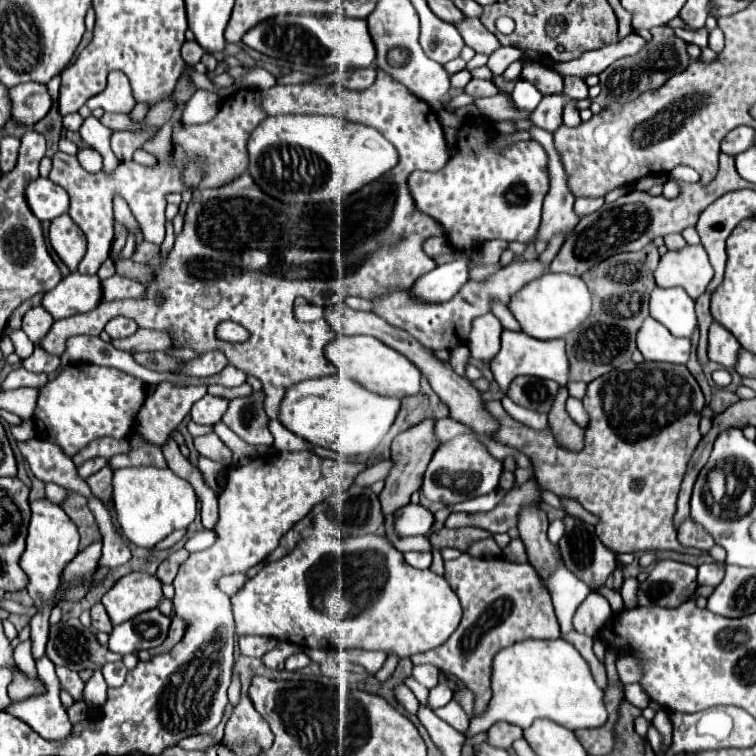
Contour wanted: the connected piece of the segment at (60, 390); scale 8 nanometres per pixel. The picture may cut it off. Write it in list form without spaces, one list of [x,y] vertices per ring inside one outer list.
[[[77,363],[67,367],[57,379],[49,381],[39,391],[37,407],[33,413],[35,431],[43,439],[59,445],[63,453],[73,457],[95,439],[127,439],[133,433],[135,417],[143,401],[145,383],[141,379],[113,367]]]

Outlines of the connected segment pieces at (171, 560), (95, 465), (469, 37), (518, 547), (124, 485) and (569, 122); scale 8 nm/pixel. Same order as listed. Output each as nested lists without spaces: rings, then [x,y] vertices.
[[[179,549],[179,551],[171,553],[171,555],[159,565],[157,577],[159,577],[163,583],[171,583],[171,581],[175,579],[175,575],[177,575],[179,565],[181,565],[187,557],[189,557],[189,551],[187,551],[187,549]]]
[[[95,457],[95,459],[89,459],[89,461],[85,461],[81,467],[77,467],[77,473],[79,473],[79,477],[87,479],[87,477],[91,477],[93,473],[97,473],[99,469],[103,469],[105,465],[107,465],[107,459]]]
[[[463,17],[463,21],[459,21],[455,25],[457,25],[461,37],[465,39],[465,45],[469,45],[471,49],[475,49],[477,53],[491,55],[497,47],[501,47],[499,41],[497,41],[497,37],[491,31],[487,31],[477,17],[471,17],[471,19]]]
[[[521,537],[513,539],[513,541],[503,549],[503,557],[509,559],[509,561],[515,561],[515,563],[525,563],[525,561],[527,561],[527,551],[525,551],[525,545],[523,545]]]
[[[125,467],[115,469],[113,477],[113,501],[117,511],[117,521],[123,535],[139,545],[153,547],[163,541],[175,529],[187,529],[197,515],[197,497],[193,487],[177,477],[169,467]]]
[[[569,101],[565,105],[565,111],[563,111],[563,125],[577,127],[579,123],[581,123],[581,119],[579,119],[579,111],[575,109],[575,101]]]

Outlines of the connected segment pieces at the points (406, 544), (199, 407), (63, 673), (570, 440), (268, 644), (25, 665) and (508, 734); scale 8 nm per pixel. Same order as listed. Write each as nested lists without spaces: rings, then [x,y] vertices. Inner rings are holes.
[[[393,515],[385,517],[385,527],[387,527],[387,537],[393,541],[393,545],[401,551],[401,553],[407,553],[407,551],[425,551],[427,543],[425,543],[425,537],[395,537],[393,533]]]
[[[207,393],[191,407],[191,419],[201,425],[215,425],[221,421],[221,415],[227,411],[227,405],[229,405],[227,399]]]
[[[57,667],[57,677],[59,677],[59,683],[61,683],[63,691],[67,691],[75,701],[83,701],[85,681],[81,681],[77,671],[71,671],[67,667]]]
[[[561,387],[555,401],[553,401],[553,407],[551,407],[551,413],[549,413],[549,423],[551,423],[551,429],[553,433],[557,433],[555,437],[559,439],[559,443],[567,449],[573,449],[573,451],[579,451],[581,449],[581,431],[579,427],[575,425],[575,421],[567,415],[565,411],[565,401],[567,401],[567,389]]]
[[[245,635],[245,637],[239,637],[241,653],[247,655],[247,657],[261,659],[267,651],[275,649],[277,645],[279,645],[279,641],[275,641],[273,637],[261,637],[261,635]]]
[[[31,639],[19,643],[15,647],[15,661],[17,665],[21,667],[21,671],[29,677],[37,677],[37,671],[35,671],[35,659],[33,659],[33,653],[31,653]]]
[[[497,723],[489,729],[489,739],[487,743],[491,741],[491,745],[495,747],[501,747],[501,749],[507,749],[513,745],[513,741],[521,739],[523,737],[523,729],[511,725],[511,723]]]

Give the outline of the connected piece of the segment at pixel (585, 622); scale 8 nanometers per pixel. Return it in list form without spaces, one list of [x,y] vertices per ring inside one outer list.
[[[591,591],[586,599],[579,605],[573,617],[573,627],[579,633],[585,633],[589,637],[595,637],[599,629],[613,617],[609,601],[599,595],[597,591]]]

